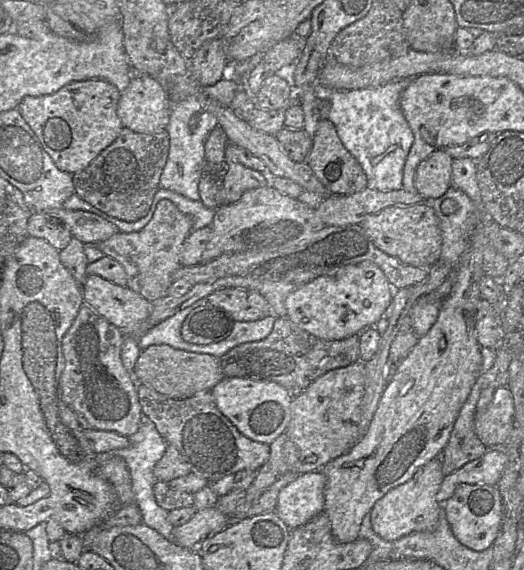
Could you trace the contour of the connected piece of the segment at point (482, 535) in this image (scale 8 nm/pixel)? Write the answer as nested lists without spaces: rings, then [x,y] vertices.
[[[460,484],[444,508],[450,528],[461,544],[474,551],[492,547],[503,520],[503,502],[496,485]]]

